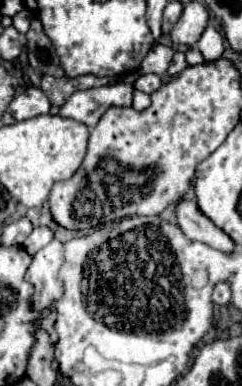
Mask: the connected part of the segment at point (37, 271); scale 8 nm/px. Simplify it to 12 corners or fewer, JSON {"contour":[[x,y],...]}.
{"contour":[[53,239],[33,255],[25,279],[35,309],[53,309],[63,283],[63,243]]}

